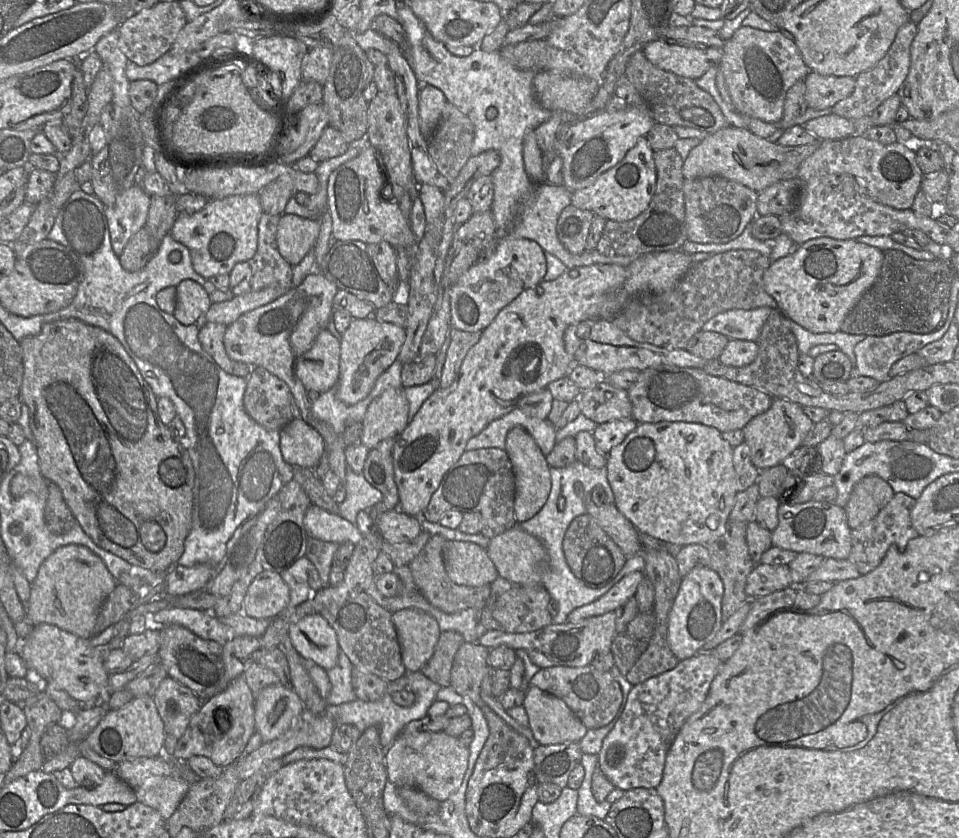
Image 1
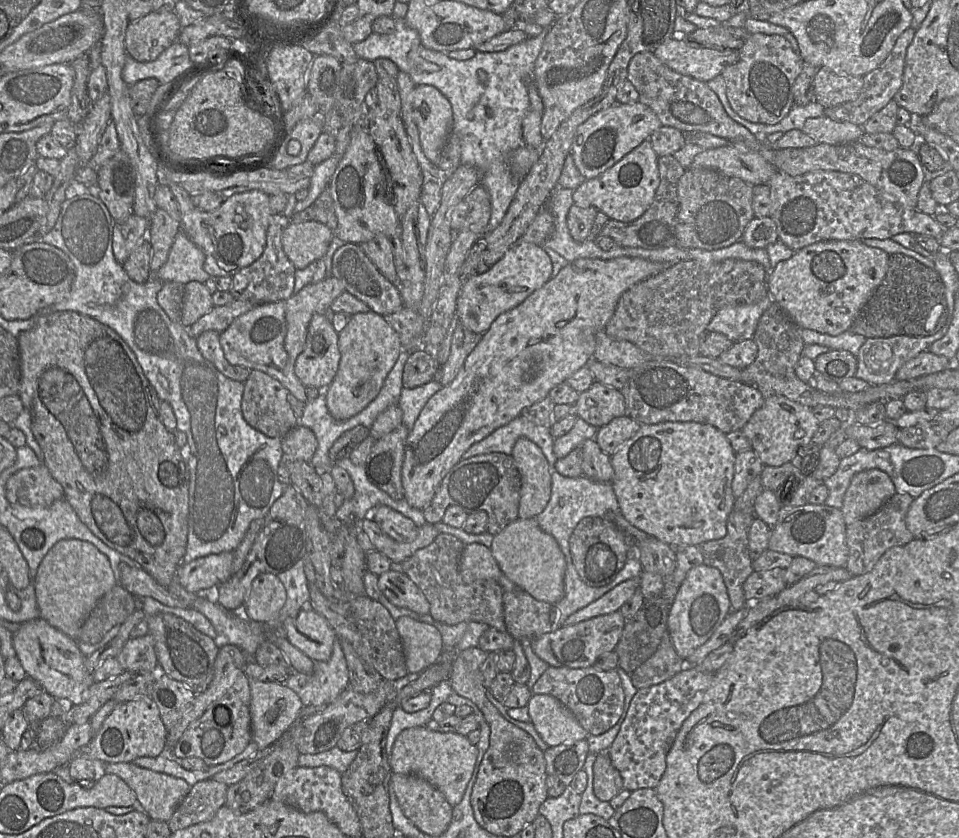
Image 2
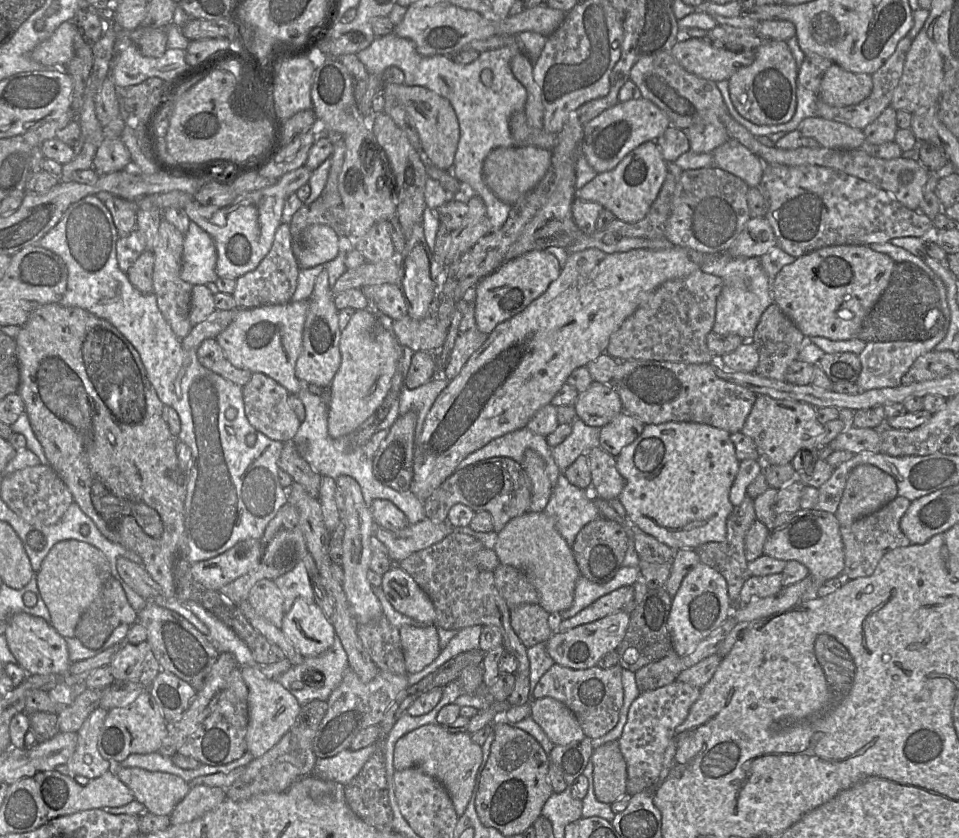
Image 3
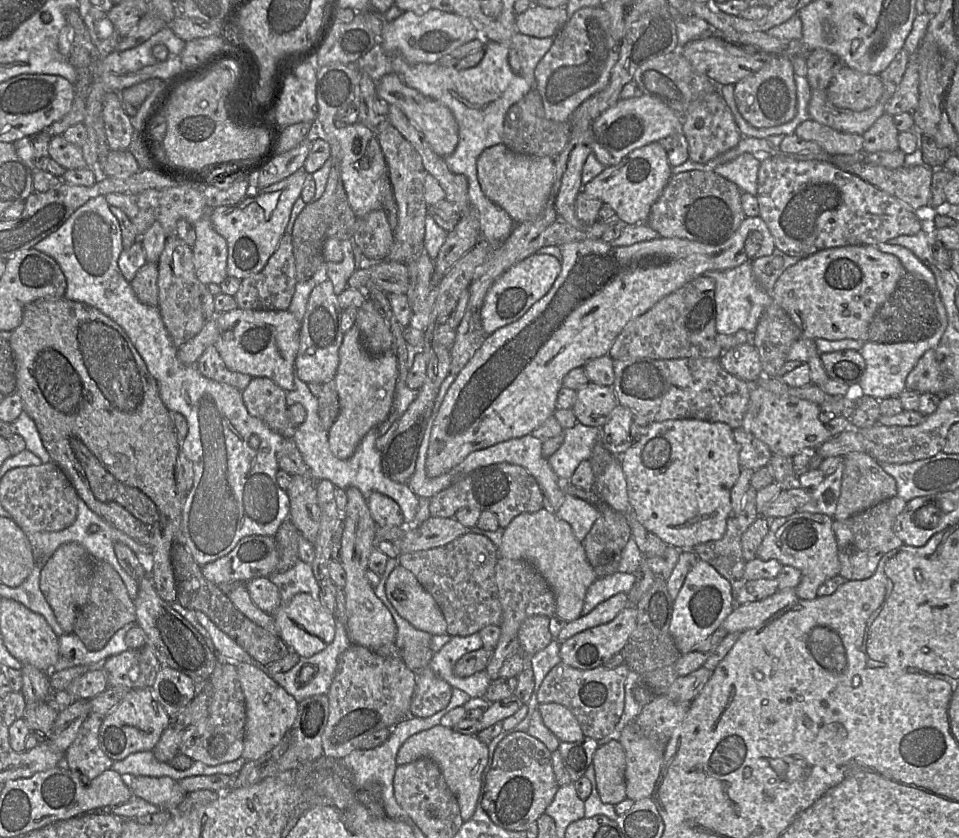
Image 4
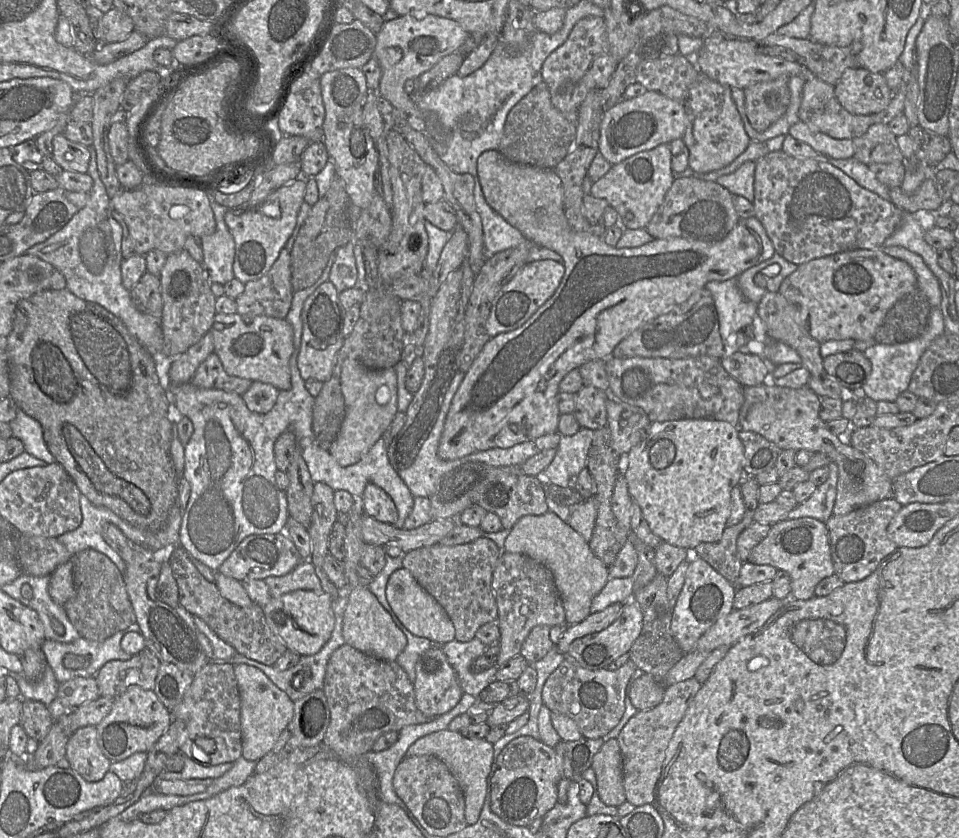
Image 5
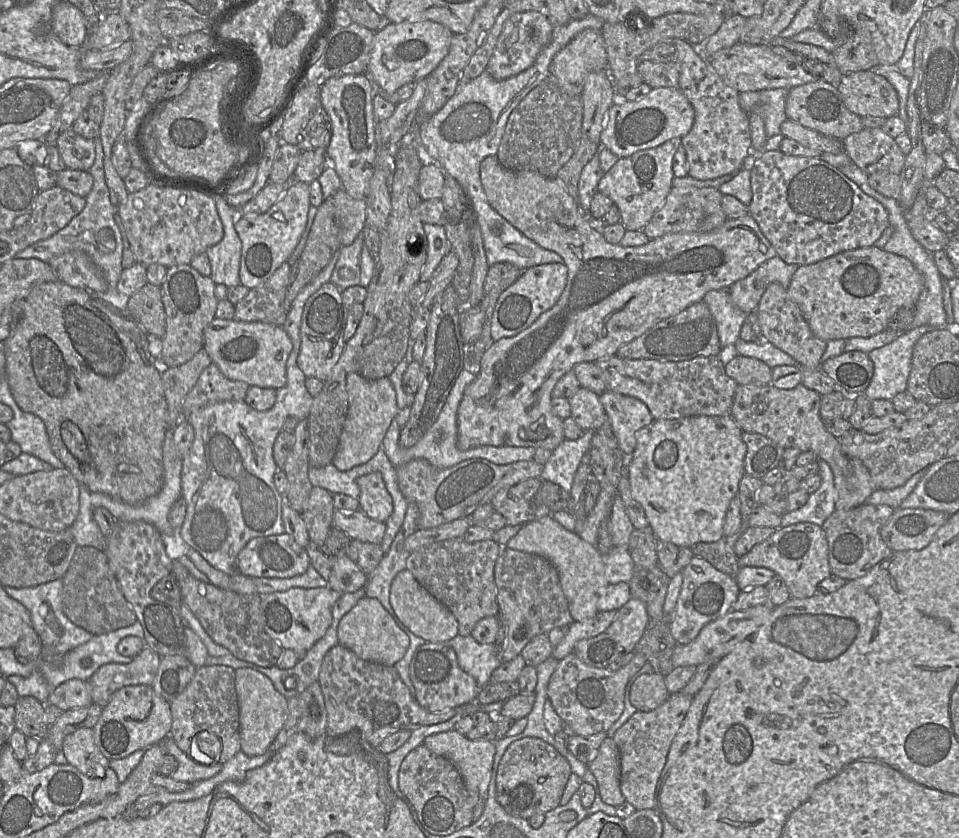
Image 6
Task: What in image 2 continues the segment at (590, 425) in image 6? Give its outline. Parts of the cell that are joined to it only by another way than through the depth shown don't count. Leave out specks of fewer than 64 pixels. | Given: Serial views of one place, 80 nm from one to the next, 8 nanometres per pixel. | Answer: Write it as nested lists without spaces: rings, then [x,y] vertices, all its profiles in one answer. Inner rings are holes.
[[[595,381],[588,390],[580,393],[575,403],[575,412],[578,417],[597,428],[627,413],[621,391],[599,381]]]

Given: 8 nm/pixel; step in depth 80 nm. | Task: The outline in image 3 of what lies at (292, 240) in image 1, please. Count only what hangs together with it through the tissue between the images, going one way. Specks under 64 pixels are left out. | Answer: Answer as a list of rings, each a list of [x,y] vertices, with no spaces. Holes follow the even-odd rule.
[[[327,225],[307,227],[293,242],[293,253],[300,269],[308,269],[335,259],[339,253],[339,236]]]

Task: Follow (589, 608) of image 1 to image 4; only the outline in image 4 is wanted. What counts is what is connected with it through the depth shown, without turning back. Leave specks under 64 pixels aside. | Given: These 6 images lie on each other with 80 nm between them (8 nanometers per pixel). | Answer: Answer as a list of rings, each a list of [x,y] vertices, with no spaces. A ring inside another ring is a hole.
[[[618,593],[598,604],[592,611],[578,619],[567,622],[560,631],[557,641],[563,643],[575,634],[612,621],[629,604],[626,593]]]

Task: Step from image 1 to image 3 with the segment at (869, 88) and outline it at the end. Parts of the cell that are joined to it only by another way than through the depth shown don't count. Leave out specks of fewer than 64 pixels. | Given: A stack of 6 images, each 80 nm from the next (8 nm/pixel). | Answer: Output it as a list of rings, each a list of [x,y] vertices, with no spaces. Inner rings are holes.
[[[908,36],[903,37],[898,42],[894,53],[885,61],[885,63],[877,71],[875,71],[871,75],[873,87],[870,95],[867,98],[855,105],[834,107],[823,102],[818,97],[818,102],[816,105],[816,116],[827,120],[843,123],[852,128],[863,130],[867,125],[877,119],[878,116],[888,106],[890,106],[894,90],[899,84],[900,78],[902,76],[906,55],[910,49],[911,43],[912,40]]]

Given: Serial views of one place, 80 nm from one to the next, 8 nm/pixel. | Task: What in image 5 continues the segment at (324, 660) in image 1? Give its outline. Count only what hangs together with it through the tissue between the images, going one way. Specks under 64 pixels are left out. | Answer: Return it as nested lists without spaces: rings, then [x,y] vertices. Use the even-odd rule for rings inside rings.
[[[299,589],[273,597],[262,608],[272,632],[282,640],[288,650],[303,656],[316,654],[329,640],[335,625],[332,601],[333,598],[325,592]]]

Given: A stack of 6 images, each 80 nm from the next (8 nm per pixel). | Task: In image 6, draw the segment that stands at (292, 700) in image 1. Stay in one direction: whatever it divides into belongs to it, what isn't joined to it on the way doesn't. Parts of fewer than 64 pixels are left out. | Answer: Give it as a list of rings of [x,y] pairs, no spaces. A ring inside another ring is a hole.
[[[252,668],[235,670],[235,687],[239,703],[241,751],[247,756],[262,755],[284,725],[288,713],[288,699],[276,690],[266,675]]]

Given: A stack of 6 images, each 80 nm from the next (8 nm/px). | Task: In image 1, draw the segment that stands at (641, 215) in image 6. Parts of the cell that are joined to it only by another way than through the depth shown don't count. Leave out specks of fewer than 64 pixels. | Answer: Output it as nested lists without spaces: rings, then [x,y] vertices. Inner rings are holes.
[[[640,137],[636,145],[616,165],[602,173],[591,186],[572,193],[571,205],[606,220],[624,222],[634,219],[648,207],[655,193],[657,172],[653,154],[647,138]]]

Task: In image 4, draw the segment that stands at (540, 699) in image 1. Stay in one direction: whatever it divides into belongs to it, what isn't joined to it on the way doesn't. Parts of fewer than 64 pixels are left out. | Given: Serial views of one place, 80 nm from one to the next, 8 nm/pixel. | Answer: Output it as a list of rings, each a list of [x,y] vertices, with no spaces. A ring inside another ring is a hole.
[[[557,703],[538,705],[545,726],[562,742],[582,740],[584,734],[575,716],[565,706]]]

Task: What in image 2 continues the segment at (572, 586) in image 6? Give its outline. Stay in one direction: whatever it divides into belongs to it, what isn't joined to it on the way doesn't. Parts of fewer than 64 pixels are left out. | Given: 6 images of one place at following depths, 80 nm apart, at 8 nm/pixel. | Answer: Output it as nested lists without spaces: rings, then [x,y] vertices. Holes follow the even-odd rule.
[[[518,518],[510,523],[494,536],[490,550],[502,574],[536,600],[554,606],[564,597],[564,554],[556,539],[542,530],[535,518]]]

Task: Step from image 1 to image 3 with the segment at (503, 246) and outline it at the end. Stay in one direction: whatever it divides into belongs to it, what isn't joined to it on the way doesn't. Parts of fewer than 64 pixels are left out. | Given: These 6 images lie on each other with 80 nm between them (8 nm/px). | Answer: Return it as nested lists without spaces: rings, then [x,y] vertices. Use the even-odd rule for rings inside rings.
[[[533,250],[513,260],[504,261],[497,270],[481,279],[472,291],[478,329],[484,334],[490,334],[498,324],[522,312],[541,296],[560,273],[557,258],[544,250]]]

